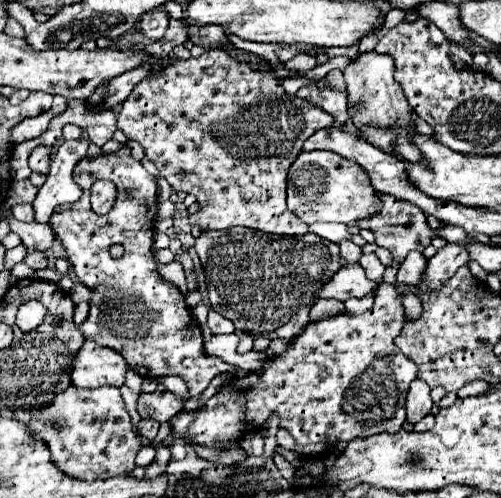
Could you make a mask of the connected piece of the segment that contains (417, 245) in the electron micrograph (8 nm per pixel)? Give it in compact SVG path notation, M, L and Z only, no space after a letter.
M379 194L379 198L383 200L383 208L377 216L371 216L369 220L361 220L357 226L359 228L369 228L373 234L375 234L375 242L377 246L383 246L387 248L391 254L393 254L393 266L389 266L383 274L383 282L389 282L389 284L395 284L395 276L397 276L397 266L401 264L401 260L405 260L405 256L411 252L411 250L419 250L423 252L425 246L431 244L431 238L433 236L443 236L447 242L455 242L455 244L465 244L465 240L469 240L469 234L465 234L461 228L455 228L455 226L447 226L439 232L433 232L427 224L427 216L413 204L409 202L403 202L403 200L397 200L393 196L385 196L385 194Z

